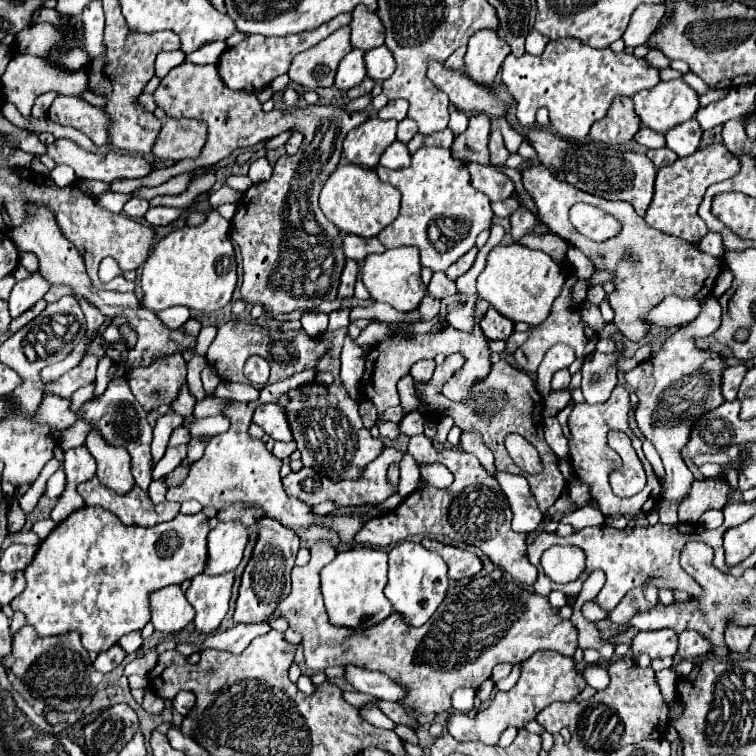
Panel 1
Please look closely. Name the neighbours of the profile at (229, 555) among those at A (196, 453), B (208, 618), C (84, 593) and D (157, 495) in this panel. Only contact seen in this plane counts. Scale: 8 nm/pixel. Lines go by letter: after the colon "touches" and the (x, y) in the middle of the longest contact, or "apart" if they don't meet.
A: apart
B: touches (219, 573)
C: touches (207, 551)
D: apart

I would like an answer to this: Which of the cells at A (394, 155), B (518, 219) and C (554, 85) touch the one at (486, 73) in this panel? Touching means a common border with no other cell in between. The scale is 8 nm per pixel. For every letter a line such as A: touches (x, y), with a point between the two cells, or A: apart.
A: apart
B: apart
C: touches (503, 60)

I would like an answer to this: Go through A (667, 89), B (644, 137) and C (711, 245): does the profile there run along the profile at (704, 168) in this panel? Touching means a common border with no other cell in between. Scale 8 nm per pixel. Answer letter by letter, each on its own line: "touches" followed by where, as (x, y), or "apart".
A: apart
B: apart
C: touches (701, 238)

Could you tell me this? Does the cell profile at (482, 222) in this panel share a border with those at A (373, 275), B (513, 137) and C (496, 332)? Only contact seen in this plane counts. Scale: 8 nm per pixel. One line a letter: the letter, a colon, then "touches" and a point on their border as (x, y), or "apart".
A: touches (410, 246)
B: apart
C: apart

